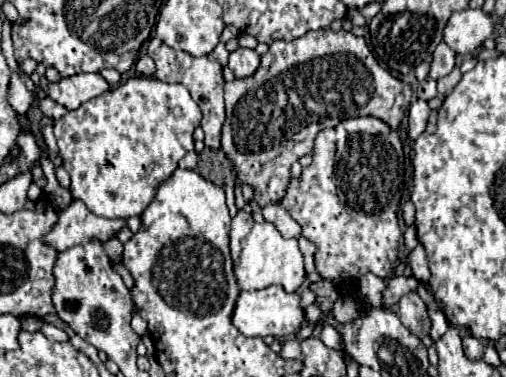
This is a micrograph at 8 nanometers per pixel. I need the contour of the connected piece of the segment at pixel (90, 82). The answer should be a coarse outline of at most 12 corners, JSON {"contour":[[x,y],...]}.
{"contour":[[98,73],[48,85],[48,97],[70,111],[110,91]]}

